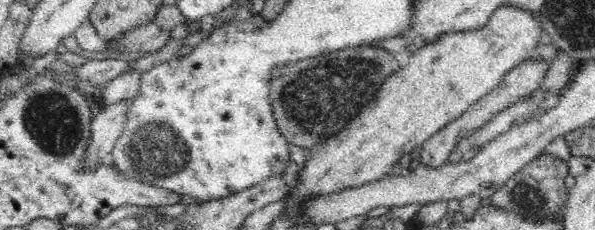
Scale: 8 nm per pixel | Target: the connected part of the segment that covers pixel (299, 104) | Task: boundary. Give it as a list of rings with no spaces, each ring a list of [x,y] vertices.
[[[374,45],[343,48],[314,58],[304,58],[285,64],[269,80],[270,102],[278,130],[289,144],[309,149],[312,145],[335,135],[359,114],[370,102],[387,76],[392,76],[400,66],[394,54]]]

